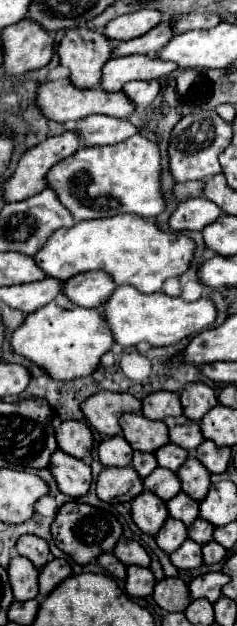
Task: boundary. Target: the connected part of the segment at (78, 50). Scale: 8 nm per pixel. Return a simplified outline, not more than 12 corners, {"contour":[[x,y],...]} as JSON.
{"contour":[[90,28],[60,40],[60,64],[78,88],[100,86],[116,42]]}

